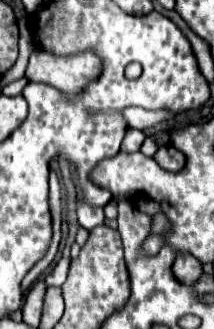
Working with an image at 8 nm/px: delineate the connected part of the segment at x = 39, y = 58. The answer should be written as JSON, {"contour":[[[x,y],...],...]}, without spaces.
{"contour":[[[34,50],[26,68],[26,78],[32,82],[52,84],[67,94],[78,94],[100,76],[102,62],[98,56],[84,52],[80,56],[52,56],[48,52]]]}

